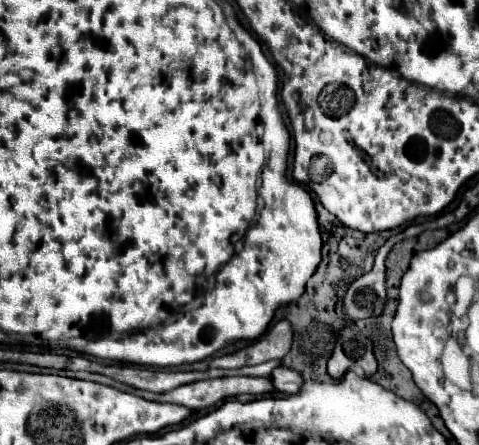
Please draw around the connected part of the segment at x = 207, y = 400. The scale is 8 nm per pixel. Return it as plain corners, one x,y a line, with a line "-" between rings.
234,376
234,378
212,378
212,380
200,380
192,384
178,386
176,390
156,394
156,392
146,392
138,388
130,388
126,384
120,384
110,378
108,386
114,386
122,392
130,392
134,396
154,400
154,402
172,402
180,404
192,410
202,410
210,408
216,402
224,398
232,398
238,394
268,394
274,392
274,384
270,378
244,378
244,376

